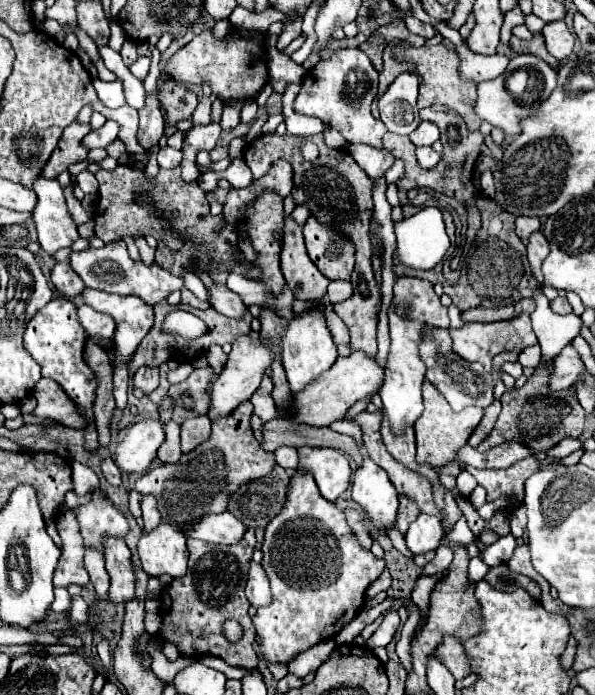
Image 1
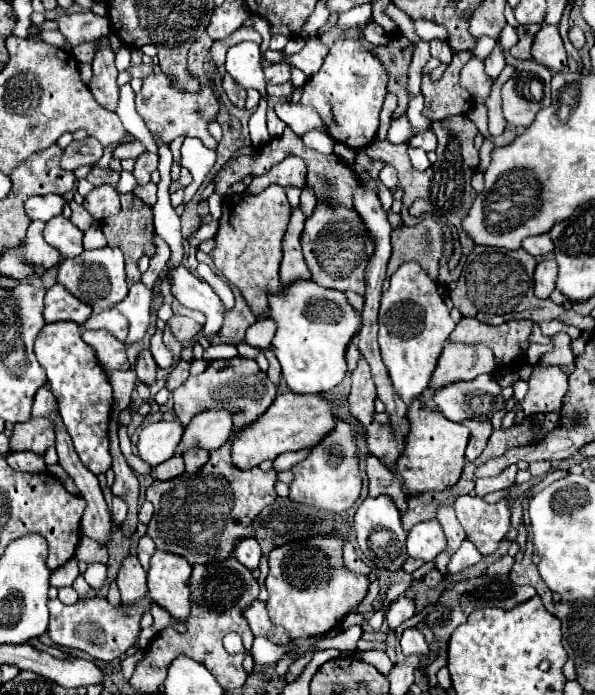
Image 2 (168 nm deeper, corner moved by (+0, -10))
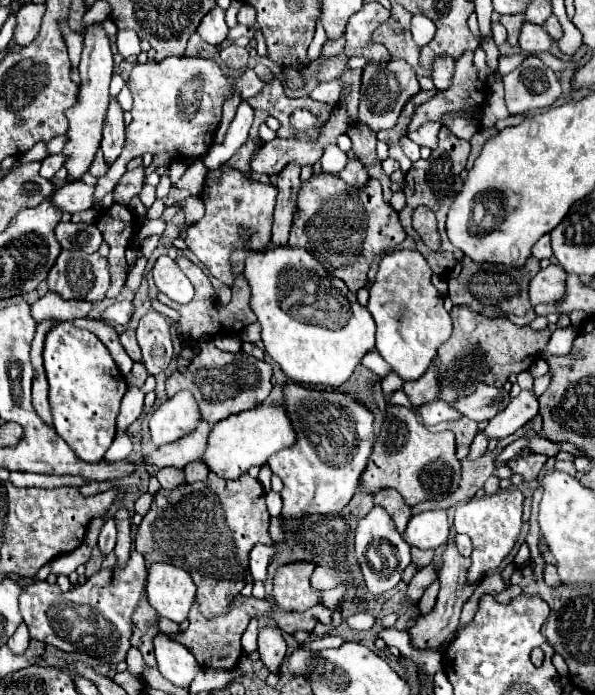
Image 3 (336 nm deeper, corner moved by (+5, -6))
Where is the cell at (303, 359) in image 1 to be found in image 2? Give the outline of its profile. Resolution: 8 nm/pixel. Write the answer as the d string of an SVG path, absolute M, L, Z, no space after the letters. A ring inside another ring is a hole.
M298 281L282 289L278 295L270 295L270 317L278 323L272 347L282 365L282 377L292 393L326 393L344 379L346 375L344 351L352 335L358 333L360 327L360 315L348 305L344 293L324 289L314 281Z

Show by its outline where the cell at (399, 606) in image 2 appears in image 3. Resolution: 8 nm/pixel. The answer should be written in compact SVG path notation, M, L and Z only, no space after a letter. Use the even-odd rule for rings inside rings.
M429 563L429 565L423 567L423 569L419 569L419 571L413 575L413 579L411 579L411 583L409 583L409 589L407 589L409 601L417 603L419 597L423 595L423 591L425 591L435 579L437 579L437 571L435 571L435 565L433 565L433 563Z

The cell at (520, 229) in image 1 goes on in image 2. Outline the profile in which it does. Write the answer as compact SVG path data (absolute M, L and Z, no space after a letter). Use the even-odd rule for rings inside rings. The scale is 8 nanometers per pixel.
M542 233L542 235L534 235L534 237L526 237L522 241L522 249L526 249L534 257L542 257L542 255L550 253L554 249L554 245L550 241L550 235Z

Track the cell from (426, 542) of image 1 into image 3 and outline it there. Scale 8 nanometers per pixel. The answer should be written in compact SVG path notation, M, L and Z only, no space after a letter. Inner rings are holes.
M425 511L413 515L407 523L405 541L419 549L439 549L449 539L449 523L445 511Z

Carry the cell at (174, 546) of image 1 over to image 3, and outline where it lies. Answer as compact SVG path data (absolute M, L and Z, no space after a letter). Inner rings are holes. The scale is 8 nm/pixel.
M153 563L147 577L147 597L159 617L183 623L195 601L195 583L185 569Z

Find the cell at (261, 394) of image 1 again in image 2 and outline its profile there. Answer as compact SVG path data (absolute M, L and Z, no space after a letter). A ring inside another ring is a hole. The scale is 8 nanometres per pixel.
M234 357L228 361L210 361L208 369L198 375L198 377L188 377L186 383L182 383L176 391L174 391L174 413L178 417L178 421L186 427L192 417L204 409L210 407L230 407L232 409L232 419L234 419L234 427L246 427L252 425L260 415L264 415L264 411L272 405L272 401L276 399L276 385L268 379L266 373L260 371L260 367L256 365L254 359L244 359L244 357Z

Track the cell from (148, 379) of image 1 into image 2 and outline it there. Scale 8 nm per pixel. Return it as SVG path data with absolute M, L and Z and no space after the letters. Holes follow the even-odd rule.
M144 351L144 353L138 357L138 363L136 363L138 381L142 381L142 383L146 383L146 385L150 387L150 385L156 381L156 371L158 371L158 367L156 367L150 351Z

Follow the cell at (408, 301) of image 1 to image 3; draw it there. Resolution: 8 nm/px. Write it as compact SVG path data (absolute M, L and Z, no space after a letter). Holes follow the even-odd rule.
M417 249L389 251L379 261L379 271L371 283L371 297L367 309L377 323L379 355L403 379L417 379L423 375L441 343L451 337L451 317L443 307L443 295L431 283L431 267Z

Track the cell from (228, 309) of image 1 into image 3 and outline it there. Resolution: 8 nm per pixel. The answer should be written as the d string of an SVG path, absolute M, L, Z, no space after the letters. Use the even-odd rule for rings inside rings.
M161 255L155 261L151 273L153 273L157 289L161 293L165 293L169 299L173 299L177 303L189 303L193 299L193 295L195 295L193 285L189 283L185 273L177 267L177 263L171 257Z

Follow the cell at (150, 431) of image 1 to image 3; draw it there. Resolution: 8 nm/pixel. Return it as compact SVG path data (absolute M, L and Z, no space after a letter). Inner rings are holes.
M179 391L177 395L169 397L151 417L149 429L151 429L151 439L157 447L173 443L189 431L197 429L201 423L201 411L199 405L193 397L191 391Z

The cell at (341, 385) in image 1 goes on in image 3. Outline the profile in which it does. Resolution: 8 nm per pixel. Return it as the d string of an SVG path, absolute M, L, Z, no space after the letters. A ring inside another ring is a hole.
M261 405L253 411L243 411L241 415L233 415L229 419L223 419L221 423L215 423L207 437L207 449L201 461L221 479L237 479L239 475L247 473L249 467L265 465L273 453L291 447L293 443L295 435L285 409Z

